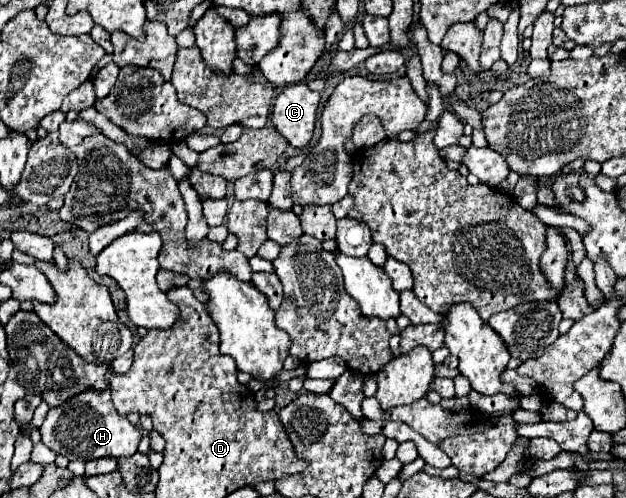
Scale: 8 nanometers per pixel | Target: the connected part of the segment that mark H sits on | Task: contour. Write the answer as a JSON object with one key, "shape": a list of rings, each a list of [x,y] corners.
{"shape":[[[105,387],[103,391],[87,389],[59,407],[51,407],[39,431],[43,443],[57,455],[65,455],[69,461],[131,457],[141,441],[141,431],[127,417],[119,415],[117,409],[113,407],[109,387]]]}

